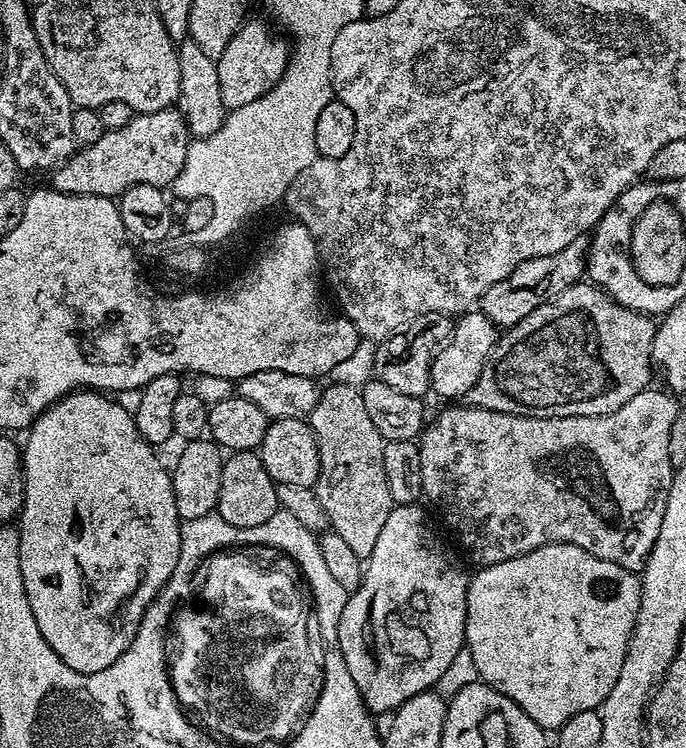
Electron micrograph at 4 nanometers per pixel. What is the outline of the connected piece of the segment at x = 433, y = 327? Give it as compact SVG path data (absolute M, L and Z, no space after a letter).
M431 312L419 316L399 334L379 341L372 367L375 379L386 382L386 386L394 386L394 390L402 390L402 394L427 397L432 386L430 382L432 363L436 355L452 341L453 327L454 320L449 313Z

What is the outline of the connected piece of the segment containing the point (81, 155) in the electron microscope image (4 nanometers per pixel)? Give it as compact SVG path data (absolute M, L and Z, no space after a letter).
M175 107L133 115L122 130L105 131L98 142L77 147L68 159L51 169L51 187L68 196L119 198L128 188L149 184L170 186L186 162L190 133Z

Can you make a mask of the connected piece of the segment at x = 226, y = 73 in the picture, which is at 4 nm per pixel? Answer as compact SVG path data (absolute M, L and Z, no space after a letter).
M245 22L215 60L222 102L228 110L246 106L246 102L254 102L254 98L262 98L262 94L269 92L280 80L287 64L287 45L268 36L262 25L252 23Z

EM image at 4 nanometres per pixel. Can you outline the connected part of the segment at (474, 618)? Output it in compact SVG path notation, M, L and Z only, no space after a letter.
M547 544L530 550L518 558L510 558L506 562L481 567L477 572L480 573L476 577L473 575L468 582L464 639L474 658L474 666L478 666L480 680L514 701L527 716L534 718L534 722L538 722L538 726L545 730L559 730L567 720L574 718L574 714L599 709L606 694L610 694L614 682L618 682L618 674L622 671L622 662L626 658L626 650L632 637L640 605L640 576L637 573L628 572L614 562L594 558L594 554L573 544Z

